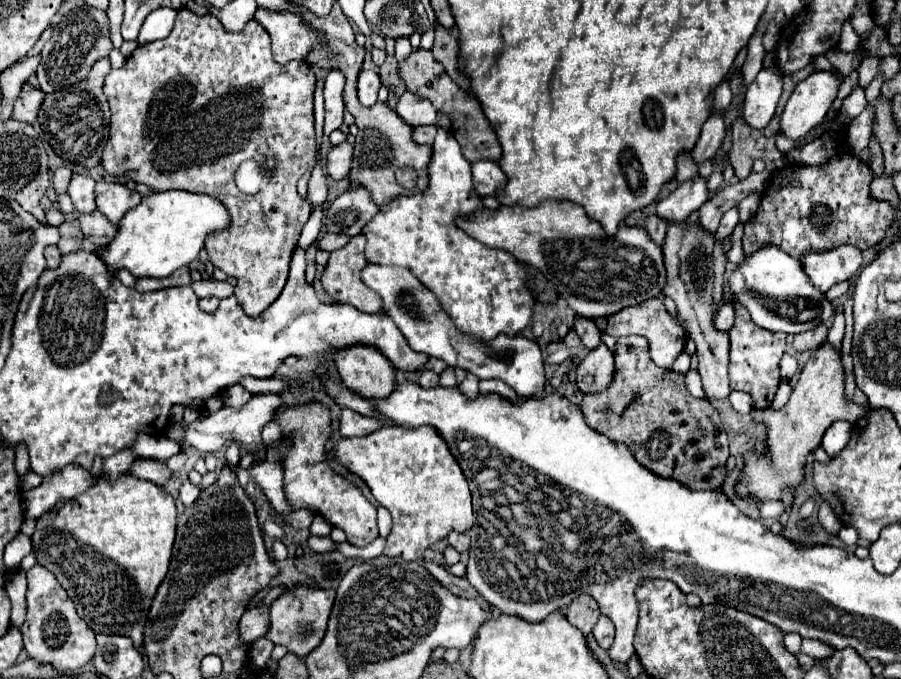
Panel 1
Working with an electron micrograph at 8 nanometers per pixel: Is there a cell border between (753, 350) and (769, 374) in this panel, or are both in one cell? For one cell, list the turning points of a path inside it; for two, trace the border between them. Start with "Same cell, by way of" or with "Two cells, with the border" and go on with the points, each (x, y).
Same cell, by way of (761, 366)

